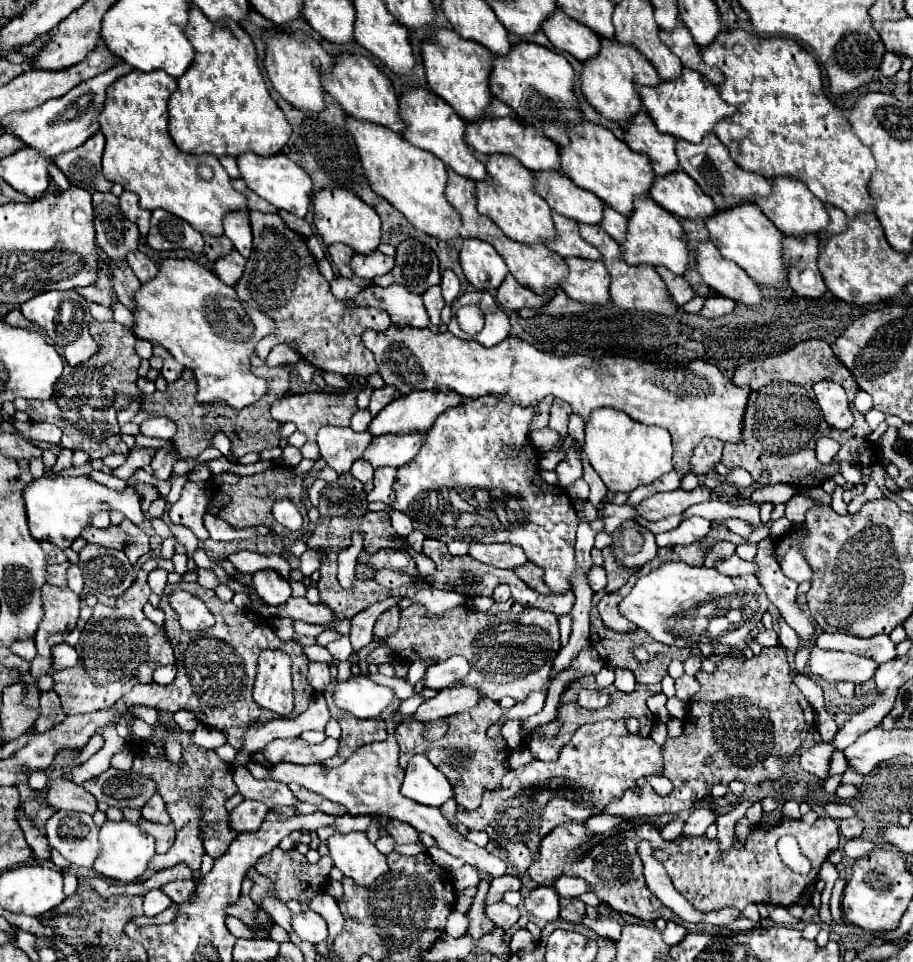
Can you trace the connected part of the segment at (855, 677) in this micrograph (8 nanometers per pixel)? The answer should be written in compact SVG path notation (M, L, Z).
M819 647L811 649L807 665L815 677L829 681L853 681L853 683L871 681L879 667L875 661L867 657L841 651L823 651Z

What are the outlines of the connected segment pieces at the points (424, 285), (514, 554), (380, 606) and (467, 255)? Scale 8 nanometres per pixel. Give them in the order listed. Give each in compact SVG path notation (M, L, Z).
M405 239L397 245L395 269L383 277L375 277L373 283L379 287L387 287L391 283L399 283L411 293L423 295L429 287L439 285L439 261L437 255L419 243L417 239Z
M473 543L469 549L469 555L481 563L501 567L501 569L515 569L527 563L523 549L511 543L493 543L493 545Z
M389 597L381 603L375 603L371 605L369 609L357 613L351 621L353 621L353 627L351 627L351 643L353 643L353 649L361 649L365 645L369 645L373 641L373 625L377 621L377 617L381 613L385 613L387 609L391 609L393 605L397 605L401 601L401 597Z
M463 239L459 263L467 281L479 291L497 289L507 275L507 265L499 253L489 243L479 239Z

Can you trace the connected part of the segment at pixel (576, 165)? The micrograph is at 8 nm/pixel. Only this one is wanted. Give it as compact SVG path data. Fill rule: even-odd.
M585 119L579 125L567 129L567 135L571 135L571 143L563 145L563 149L559 149L563 173L577 187L595 193L621 215L631 217L633 199L639 195L647 195L649 187L653 183L653 177L655 177L649 159L643 157L641 153L629 149L625 141L617 139L603 125L595 125Z

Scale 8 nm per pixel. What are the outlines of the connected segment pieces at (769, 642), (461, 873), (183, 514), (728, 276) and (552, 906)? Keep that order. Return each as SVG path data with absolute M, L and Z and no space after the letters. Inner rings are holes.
M771 629L771 631L761 631L761 633L757 633L755 641L757 641L761 647L775 647L779 639L777 639L777 633Z
M463 865L463 869L457 869L453 873L453 883L457 889L467 889L479 883L479 875L477 869L473 865Z
M187 481L181 491L181 499L175 505L171 505L171 509L169 509L171 523L186 526L199 540L207 541L209 533L203 525L203 515L205 515L209 497L211 497L211 493L209 493L207 485Z
M711 241L697 243L695 255L697 273L713 291L745 305L761 303L761 291L755 281L751 281L751 277L747 277L747 273L743 273L739 265L725 261Z
M537 887L525 897L523 907L537 921L555 921L559 919L559 893L553 887Z

